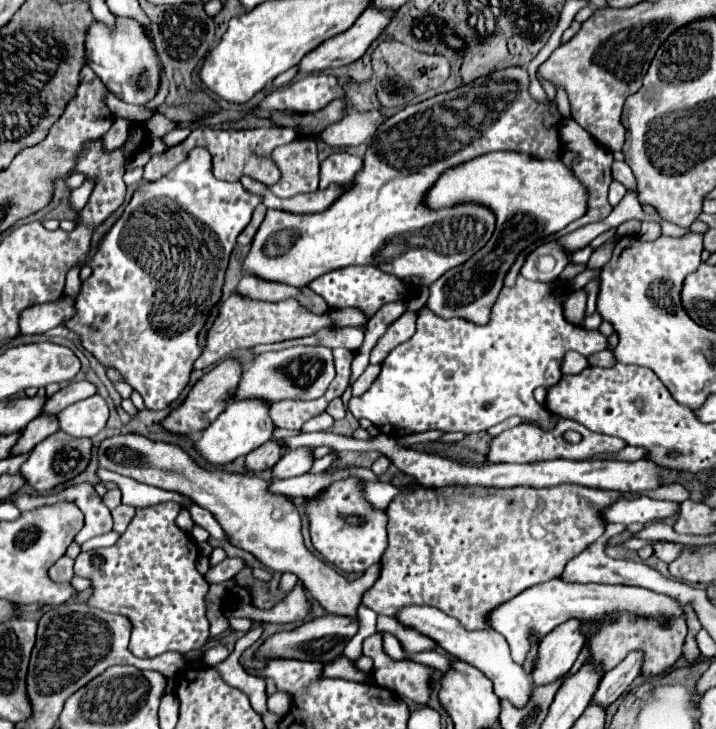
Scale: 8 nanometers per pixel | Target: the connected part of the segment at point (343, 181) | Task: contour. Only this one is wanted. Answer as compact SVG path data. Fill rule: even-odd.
M334 153L320 165L320 189L330 185L350 185L362 167L362 159L350 153Z

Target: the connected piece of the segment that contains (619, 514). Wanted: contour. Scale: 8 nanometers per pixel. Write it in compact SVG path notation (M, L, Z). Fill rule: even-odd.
M640 497L636 501L616 501L616 505L608 507L604 511L604 517L608 523L642 523L648 525L652 521L660 521L666 517L672 517L678 509L678 503L670 501L654 501L648 497Z

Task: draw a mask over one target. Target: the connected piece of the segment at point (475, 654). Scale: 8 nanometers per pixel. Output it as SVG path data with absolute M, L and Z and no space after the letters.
M408 605L402 607L396 613L396 621L400 621L402 625L416 629L418 633L430 637L432 641L436 641L438 647L442 647L448 655L474 665L476 669L480 669L494 685L494 693L502 699L508 699L514 705L524 705L530 697L530 677L524 677L524 669L520 669L518 663L512 661L510 657L510 649L508 643L504 641L504 637L500 633L496 633L494 629L480 629L480 631L468 631L460 625L460 621L456 621L454 617L448 617L446 613L440 613L438 609L432 607L422 607L422 605Z

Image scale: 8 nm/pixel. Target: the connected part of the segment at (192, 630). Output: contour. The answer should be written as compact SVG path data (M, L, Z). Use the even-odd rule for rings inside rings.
M174 501L136 509L132 523L128 525L126 533L118 539L116 545L84 551L76 557L74 563L76 575L92 579L94 593L88 605L108 613L126 615L132 621L130 651L136 657L156 657L166 651L178 651L184 655L190 651L198 651L210 637L208 619L206 619L206 601L204 601L208 593L208 581L196 569L196 559L200 555L198 547L192 543L188 533L180 531L174 523L178 513L180 513L180 505Z

